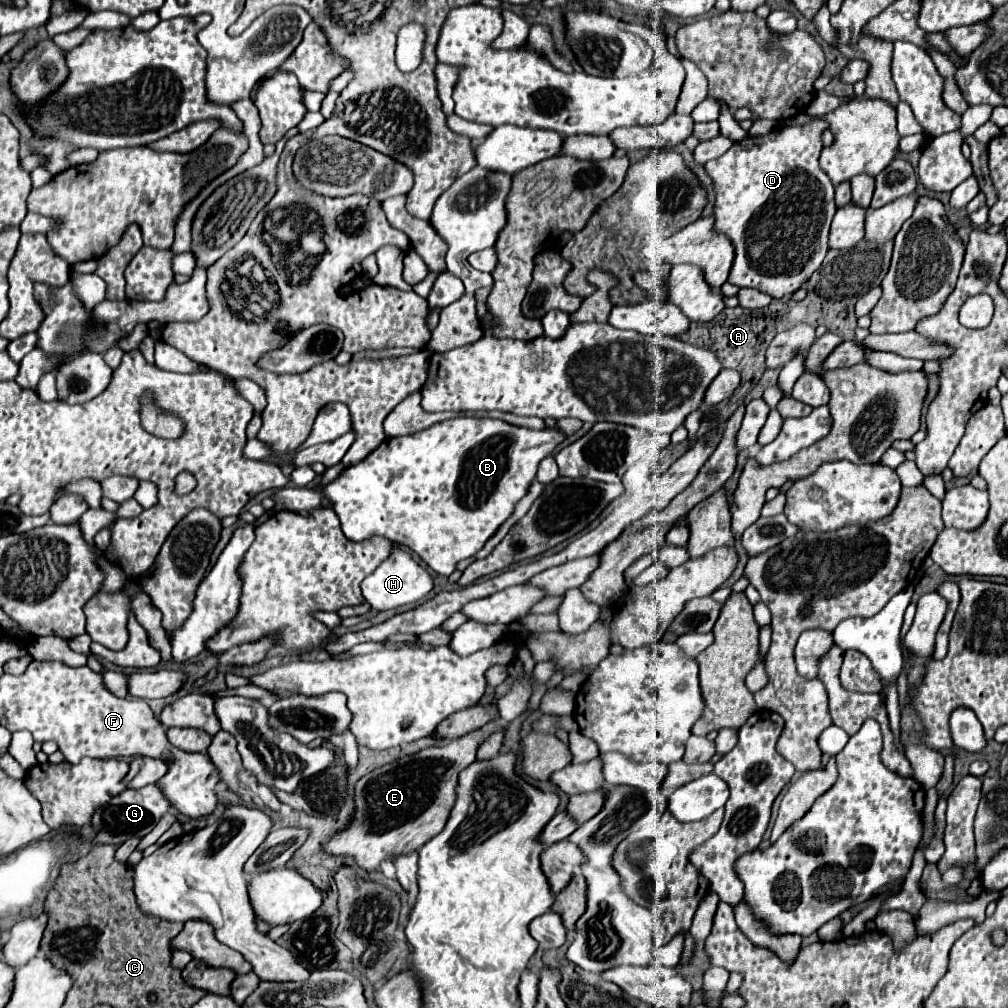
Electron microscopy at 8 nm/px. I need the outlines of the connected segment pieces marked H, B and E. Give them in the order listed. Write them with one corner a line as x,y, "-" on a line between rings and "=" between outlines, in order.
394,550
390,558
382,562
382,566
378,566
378,570
362,582
362,594
374,612
392,610
404,604
414,604
420,598
424,598
432,588
434,588
434,582
430,574
422,570
422,566
418,566
408,552
402,552
402,550
=
452,418
410,436
384,440
380,448
362,462
348,466
322,492
332,500
348,540
364,542
374,536
384,536
414,550
434,572
450,576
460,560
482,550
486,540
514,514
516,502
526,496
540,460
552,456
564,440
566,434
558,428
530,430
494,418
=
500,720
486,724
484,728
456,738
444,746
430,746
418,754
398,758
384,764
356,784
356,814
352,824
338,832
324,850
328,854
348,854
356,858
356,864
364,870
378,870
388,856
408,854
424,846
434,834
438,834
450,814
450,806
456,800
458,774
476,760
478,744
498,728

